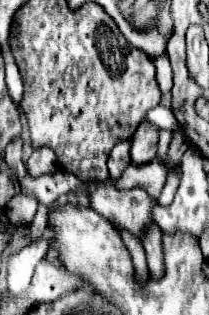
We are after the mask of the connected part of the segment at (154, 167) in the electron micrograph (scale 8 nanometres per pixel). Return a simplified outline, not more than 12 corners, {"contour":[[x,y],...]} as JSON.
{"contour":[[154,158],[138,170],[128,166],[120,180],[108,178],[116,188],[140,186],[158,198],[166,166]]}

